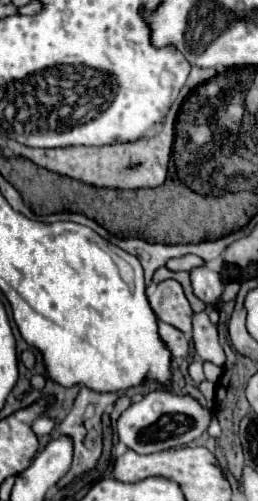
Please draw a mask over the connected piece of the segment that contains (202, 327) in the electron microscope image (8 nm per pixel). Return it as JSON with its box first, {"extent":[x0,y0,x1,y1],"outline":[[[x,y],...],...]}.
{"extent":[193,312,225,366],"outline":[[[207,312],[193,314],[193,346],[203,362],[213,362],[217,366],[225,364],[225,352],[219,344],[217,327],[213,326]]]}

